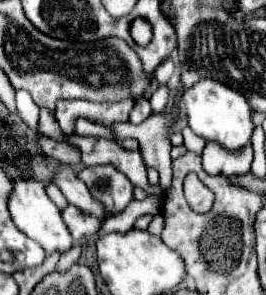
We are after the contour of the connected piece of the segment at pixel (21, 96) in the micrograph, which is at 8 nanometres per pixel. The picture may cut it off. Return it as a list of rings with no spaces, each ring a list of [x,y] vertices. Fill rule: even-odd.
[[[17,90],[17,112],[35,132],[39,130],[39,106],[25,90]]]

